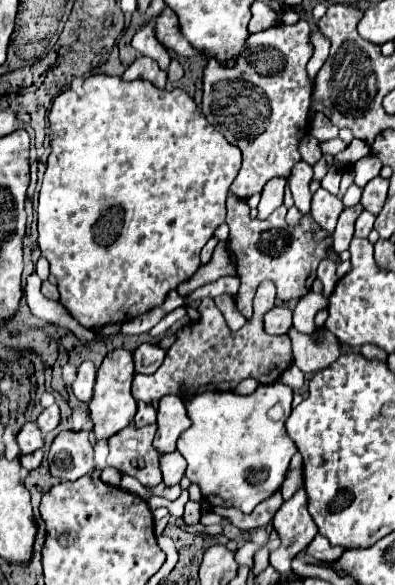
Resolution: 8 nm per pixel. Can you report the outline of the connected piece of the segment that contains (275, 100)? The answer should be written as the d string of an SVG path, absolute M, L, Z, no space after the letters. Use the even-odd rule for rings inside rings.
M300 19L292 26L272 26L252 34L246 50L238 56L232 68L208 62L204 70L204 100L202 110L210 124L226 136L228 142L242 150L242 168L230 192L248 198L262 192L270 178L286 178L292 166L300 160L298 142L308 132L308 110L312 82L306 74L306 64L312 58L310 26ZM240 80L252 86L240 86Z

